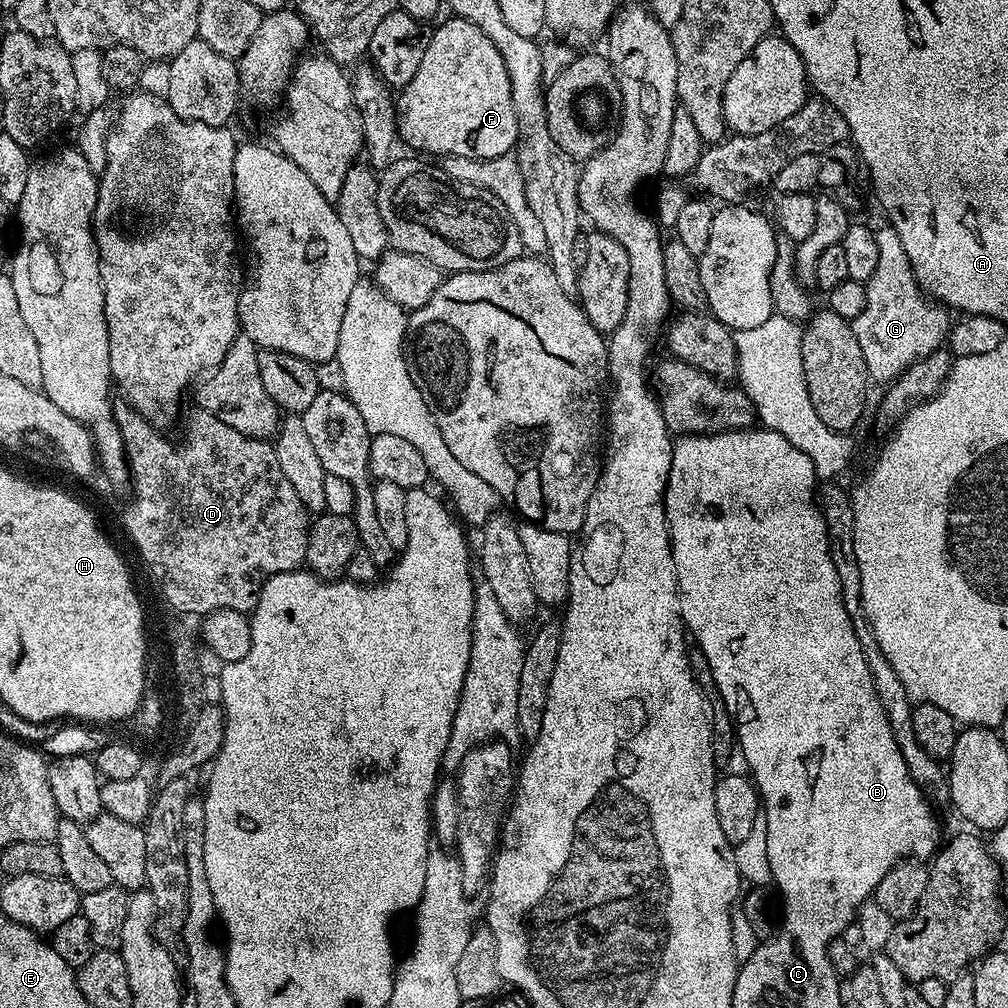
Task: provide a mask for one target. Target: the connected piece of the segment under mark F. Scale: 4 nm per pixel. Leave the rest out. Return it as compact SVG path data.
M448 18L445 24L437 23L435 25L436 33L428 36L428 45L426 46L426 54L422 54L422 63L418 65L418 74L414 74L414 78L410 78L410 82L399 93L398 111L396 113L396 130L401 141L404 140L413 148L413 153L428 154L424 152L433 152L437 158L445 156L461 156L462 158L498 158L499 156L507 156L515 149L518 140L518 118L514 114L514 98L510 94L510 76L506 74L506 66L502 62L502 54L498 54L498 46L494 46L494 42L490 42L490 38L486 38L486 34L482 34L482 30L478 30L478 26L474 26L470 22L459 18Z

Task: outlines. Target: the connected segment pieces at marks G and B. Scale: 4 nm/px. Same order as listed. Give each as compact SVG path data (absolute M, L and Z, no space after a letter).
M891 226L877 227L878 270L866 285L866 310L850 321L858 346L862 346L862 358L866 358L868 375L873 381L891 382L903 374L915 360L928 356L941 347L950 331L949 309L929 298L920 285L902 250L902 238Z
M761 427L759 429L760 432L756 431L757 430L733 430L730 432L717 432L715 434L684 434L673 443L668 485L664 491L664 509L666 510L668 525L676 532L676 537L674 538L674 558L678 566L678 614L680 615L683 631L686 633L691 647L692 644L696 647L693 649L703 658L706 662L706 666L710 670L714 686L726 706L726 714L732 723L732 731L735 739L738 741L738 746L746 754L746 762L750 762L750 770L752 771L751 779L758 785L758 792L762 797L762 806L768 811L768 817L770 818L770 854L772 854L774 858L774 870L778 870L778 878L780 879L778 888L782 893L782 900L786 905L787 911L789 913L805 912L805 922L813 924L816 928L833 928L833 930L839 930L855 922L862 914L862 910L873 903L876 893L880 890L882 877L889 871L889 869L887 870L888 864L905 864L905 866L908 867L905 869L916 870L912 868L918 868L920 871L924 872L923 874L931 873L937 864L941 864L944 859L948 857L950 832L948 836L948 830L940 814L940 808L936 802L935 794L930 792L916 776L908 762L907 754L904 753L903 746L900 745L899 738L892 733L892 712L888 709L891 708L889 701L882 698L877 673L872 673L872 668L868 665L868 656L864 653L863 646L860 645L862 636L858 631L857 621L855 619L852 621L852 614L854 618L853 609L851 612L851 610L848 609L851 608L849 601L842 598L842 590L838 582L838 570L834 570L834 562L830 562L830 554L824 545L826 522L824 521L824 516L820 513L820 506L818 503L818 479L814 462L812 462L802 450L798 450L797 446L792 446L782 434L772 432L771 429L766 427Z

